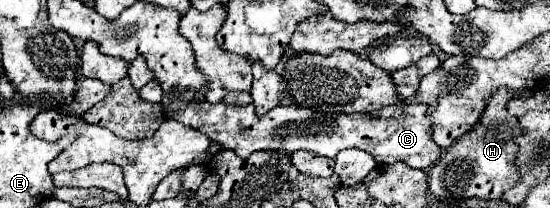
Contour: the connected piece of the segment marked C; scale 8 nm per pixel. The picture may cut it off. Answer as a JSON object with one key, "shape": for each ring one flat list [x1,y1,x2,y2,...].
{"shape":[[174,102,168,114,186,126,192,126,206,134,212,142,218,142,224,150,236,152,240,158,246,158,258,150,310,150,326,158,336,158,340,150,360,148,378,164,394,164,404,162,410,168,428,168,438,162,440,148,432,144,432,128,426,118,424,104,394,104,380,108,370,114,324,114,314,112,310,108,298,106,276,106,264,118,254,114,254,106,228,106,224,102,190,102,190,106,182,106,182,102]]}

